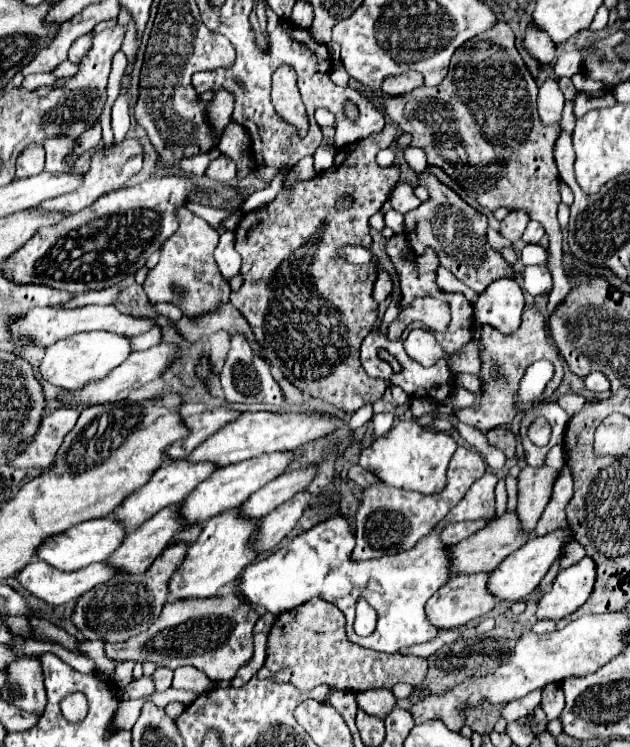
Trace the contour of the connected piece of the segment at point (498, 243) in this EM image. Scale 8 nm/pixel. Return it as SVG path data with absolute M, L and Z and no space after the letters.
M488 228L488 244L494 248L494 250L502 250L502 248L512 248L512 242L510 240L504 240L496 230Z

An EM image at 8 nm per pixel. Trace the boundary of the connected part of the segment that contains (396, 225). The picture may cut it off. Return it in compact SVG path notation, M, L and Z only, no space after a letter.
M388 210L388 212L382 212L382 214L384 214L384 222L386 222L386 226L390 226L396 234L404 230L404 216L402 216L400 212L396 212L396 210Z

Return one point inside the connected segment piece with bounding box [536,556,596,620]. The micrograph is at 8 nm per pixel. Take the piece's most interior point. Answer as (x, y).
(572, 586)

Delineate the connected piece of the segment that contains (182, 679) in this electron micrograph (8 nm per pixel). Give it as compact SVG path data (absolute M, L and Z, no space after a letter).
M182 666L174 670L174 680L172 680L172 688L178 690L192 690L196 694L202 692L210 692L214 686L218 686L218 682L208 680L208 676L192 666Z

